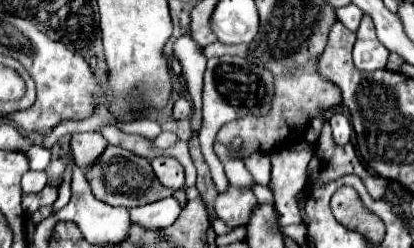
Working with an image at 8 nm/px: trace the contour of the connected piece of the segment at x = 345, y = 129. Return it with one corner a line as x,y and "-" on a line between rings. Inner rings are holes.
333,113
331,119
331,129
333,129
333,139
337,145
345,145
349,143
351,139
351,133
353,133
353,125
349,123
349,119
343,115
343,113

